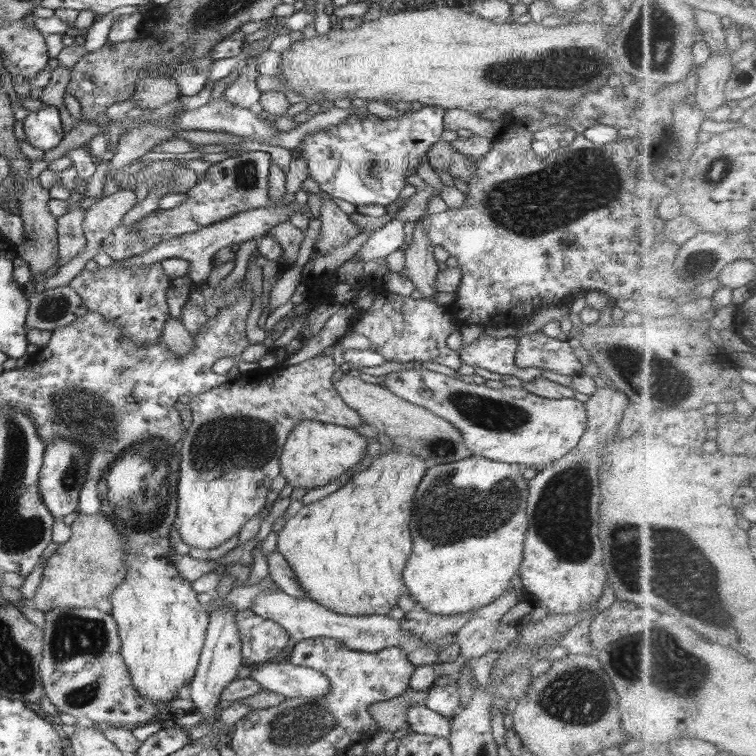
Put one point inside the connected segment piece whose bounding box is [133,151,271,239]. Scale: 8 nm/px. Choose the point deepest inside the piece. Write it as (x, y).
(236, 184)

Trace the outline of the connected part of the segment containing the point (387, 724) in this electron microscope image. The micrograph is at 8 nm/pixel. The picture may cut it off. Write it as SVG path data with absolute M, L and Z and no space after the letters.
M408 687L402 694L390 700L368 705L367 711L378 725L378 731L387 730L394 733L397 730L407 729L409 726L407 708L413 704L423 704L427 691L415 691Z

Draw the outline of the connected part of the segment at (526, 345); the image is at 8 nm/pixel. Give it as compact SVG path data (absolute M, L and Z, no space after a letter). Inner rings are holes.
M540 332L518 338L514 362L517 368L540 368L564 376L579 373L583 368L572 347Z

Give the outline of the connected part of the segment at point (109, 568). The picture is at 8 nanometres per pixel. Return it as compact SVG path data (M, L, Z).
M80 513L80 516L70 526L71 537L68 541L60 544L56 552L48 558L44 565L42 582L38 586L38 591L36 591L30 605L36 606L43 613L54 607L68 607L73 609L95 608L106 614L111 614L112 601L110 597L126 579L127 566L123 561L123 558L127 555L125 538L118 529L115 529L117 526L114 521L102 513Z

